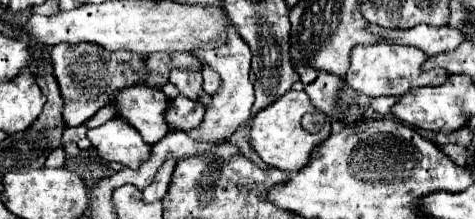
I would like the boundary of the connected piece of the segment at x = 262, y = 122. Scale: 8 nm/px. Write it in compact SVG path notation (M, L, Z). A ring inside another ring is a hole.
M288 90L288 94L284 94L282 98L272 102L272 106L266 106L264 110L260 110L252 118L252 122L250 122L250 146L252 146L252 150L266 164L270 164L274 168L280 168L286 172L296 172L296 170L304 168L312 148L330 136L330 126L322 126L322 132L314 132L314 134L310 134L302 128L300 120L308 112L316 112L308 94L304 90L302 92Z

